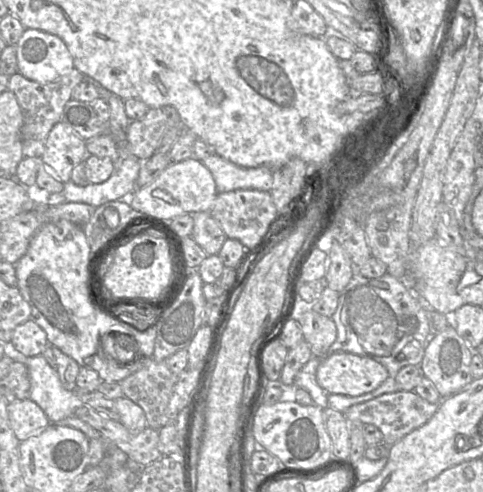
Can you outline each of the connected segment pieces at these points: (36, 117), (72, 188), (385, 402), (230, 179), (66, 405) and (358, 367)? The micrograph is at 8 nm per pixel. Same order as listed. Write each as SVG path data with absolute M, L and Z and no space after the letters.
M75 68L68 74L50 83L39 83L29 80L19 72L9 77L8 90L15 94L23 115L23 126L21 129L23 157L40 160L44 153L46 138L50 130L61 121L64 106L71 100L73 89L84 79L85 75Z
M127 138L125 151L119 149L119 161L112 175L99 184L88 183L79 186L72 181L64 183L62 194L67 202L86 203L94 207L130 196L136 188L141 162L127 152Z
M398 390L379 395L363 403L349 407L343 414L347 421L360 421L375 425L383 434L383 442L393 445L414 429L425 424L436 413L439 404L432 404L421 398L415 391Z
M216 153L202 163L210 170L218 193L237 189L270 191L272 187L272 169L267 166L241 167Z
M9 348L7 355L27 366L31 382L29 399L41 407L51 423L59 423L74 416L75 410L85 405L73 391L62 386L57 370L42 355L24 356L9 352Z
M336 352L322 359L316 371L319 386L328 394L360 396L388 378L386 368L370 357Z

